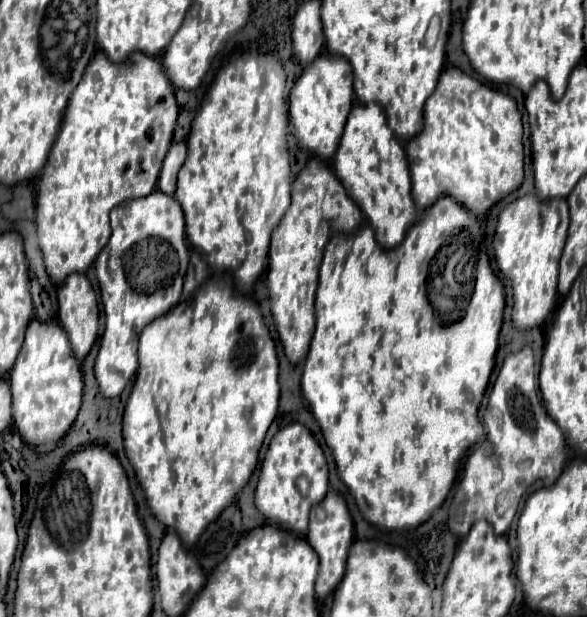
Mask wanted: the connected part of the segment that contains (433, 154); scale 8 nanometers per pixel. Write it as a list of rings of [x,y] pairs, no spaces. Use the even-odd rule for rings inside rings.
[[[446,68],[438,80],[434,94],[426,102],[424,130],[408,140],[406,158],[410,166],[412,198],[418,208],[430,208],[442,194],[450,194],[470,214],[484,218],[490,208],[504,196],[518,190],[524,178],[522,172],[522,118],[516,108],[516,100],[508,94],[500,94],[494,88],[474,80],[460,68]]]

